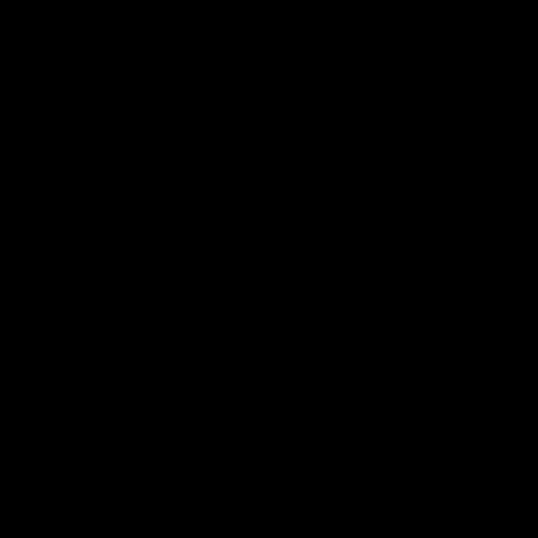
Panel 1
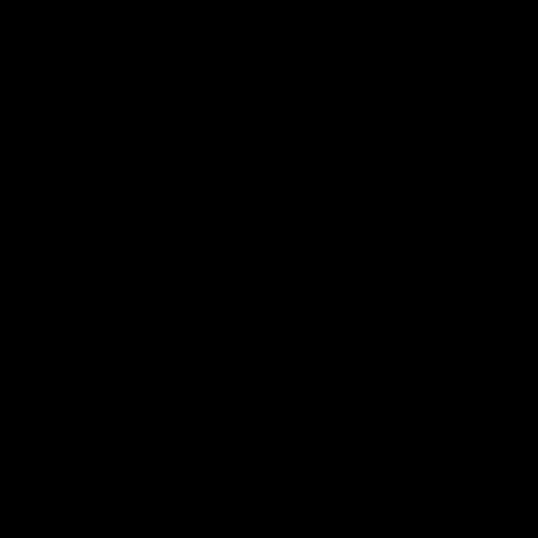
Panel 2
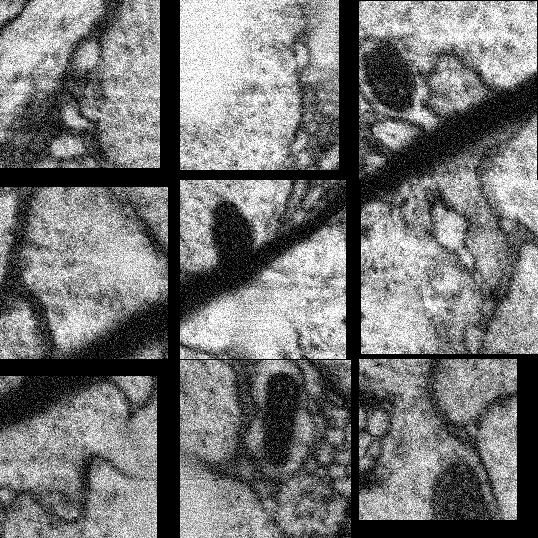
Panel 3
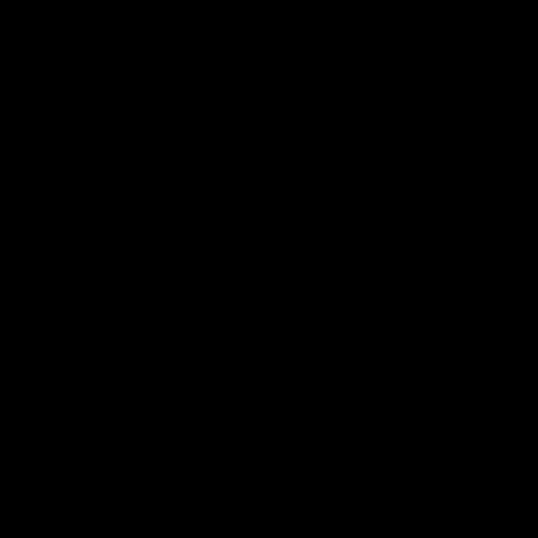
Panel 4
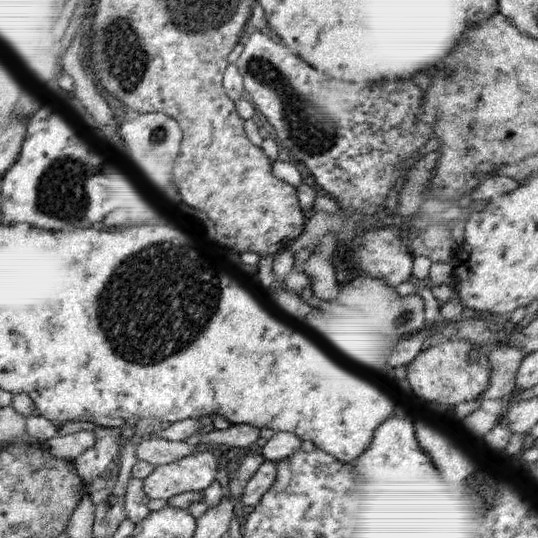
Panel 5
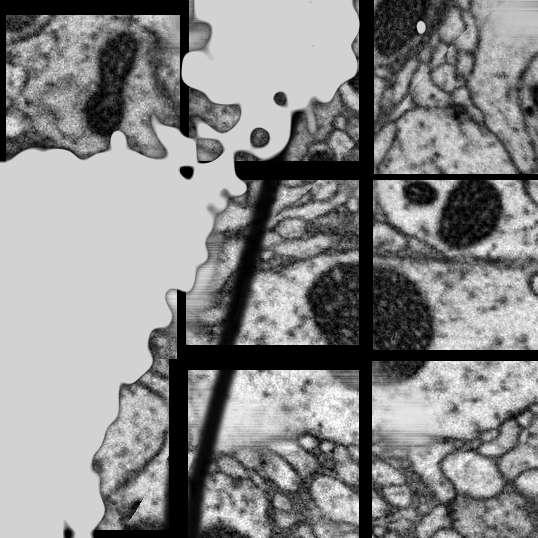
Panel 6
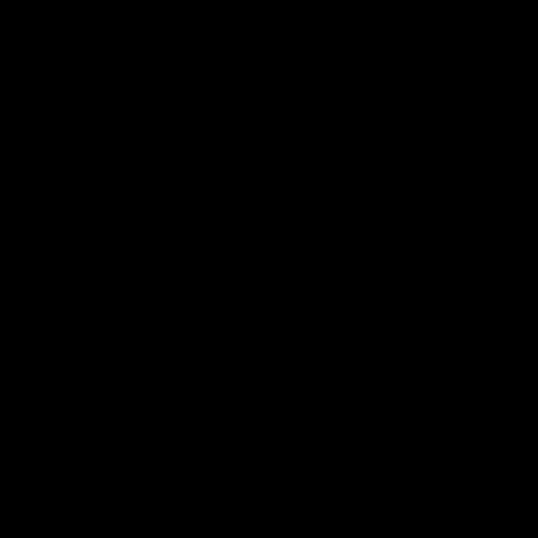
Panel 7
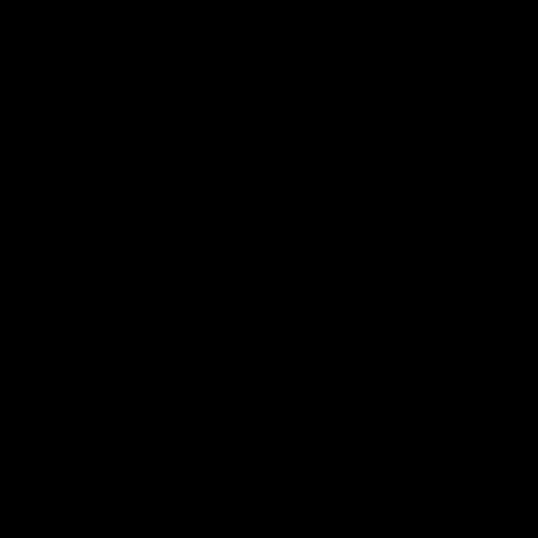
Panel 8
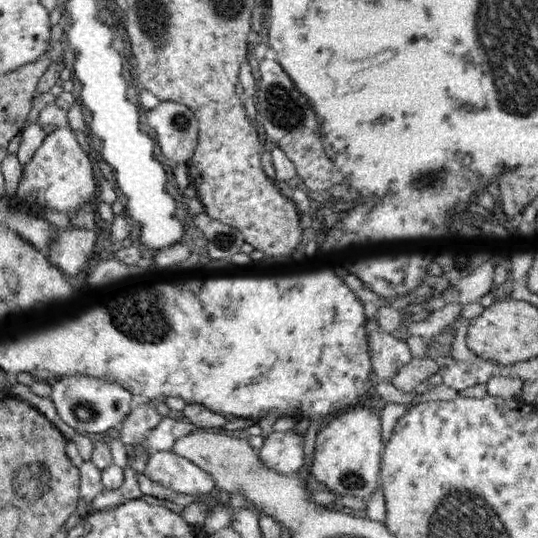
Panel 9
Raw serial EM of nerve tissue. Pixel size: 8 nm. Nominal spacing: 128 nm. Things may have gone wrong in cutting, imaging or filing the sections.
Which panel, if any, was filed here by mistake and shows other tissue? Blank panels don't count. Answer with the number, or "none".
3

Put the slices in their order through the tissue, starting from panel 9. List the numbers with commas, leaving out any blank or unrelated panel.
9, 5, 6

